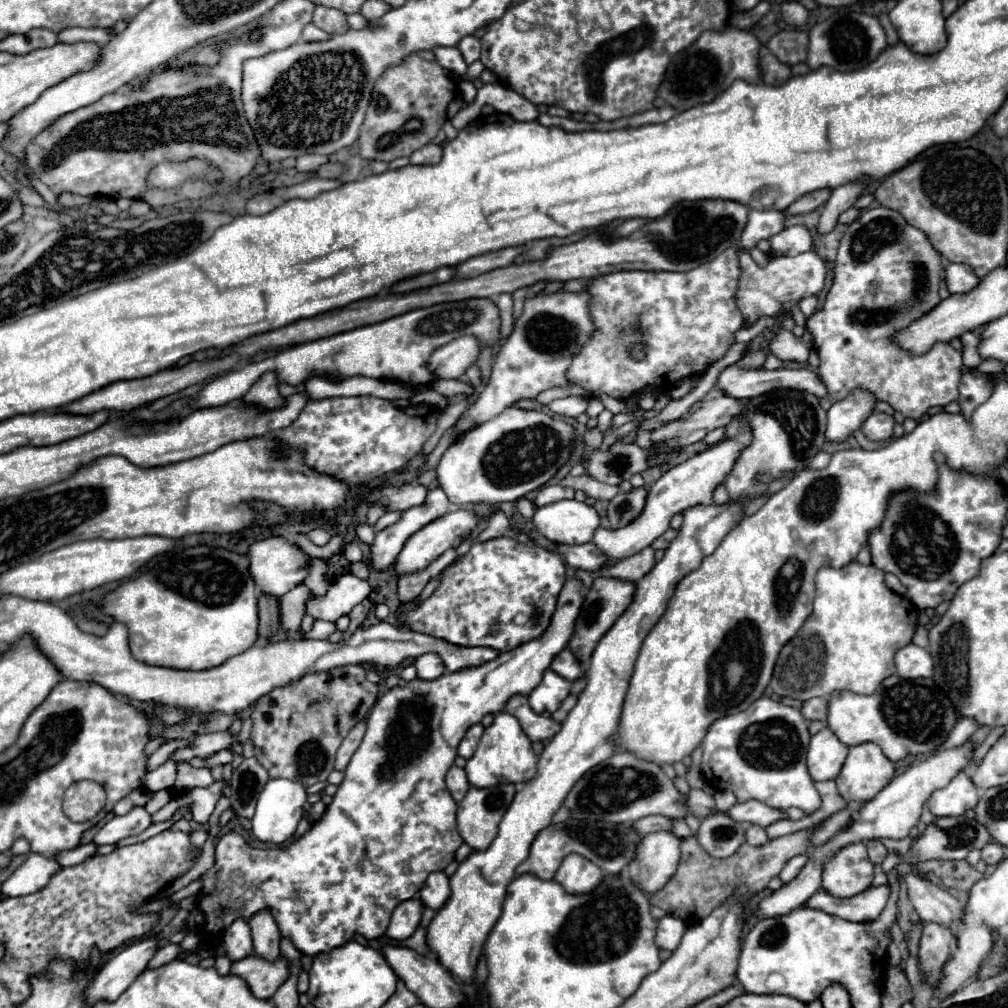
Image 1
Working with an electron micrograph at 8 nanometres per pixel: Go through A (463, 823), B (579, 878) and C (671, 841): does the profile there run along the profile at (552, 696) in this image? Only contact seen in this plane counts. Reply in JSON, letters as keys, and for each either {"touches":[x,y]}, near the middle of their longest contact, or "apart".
{"A":"apart","B":"apart","C":"apart"}

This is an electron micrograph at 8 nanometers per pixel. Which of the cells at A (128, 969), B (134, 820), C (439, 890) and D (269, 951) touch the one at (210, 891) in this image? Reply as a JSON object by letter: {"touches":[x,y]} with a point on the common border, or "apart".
{"A":"apart","B":"apart","C":{"touches":[428,876]},"D":{"touches":[272,915]}}

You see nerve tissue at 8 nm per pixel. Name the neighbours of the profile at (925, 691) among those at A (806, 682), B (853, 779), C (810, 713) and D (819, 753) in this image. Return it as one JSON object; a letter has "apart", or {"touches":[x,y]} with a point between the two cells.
{"A":{"touches":[859,693]},"B":{"touches":[880,749]},"C":{"touches":[827,708]},"D":{"touches":[836,736]}}

